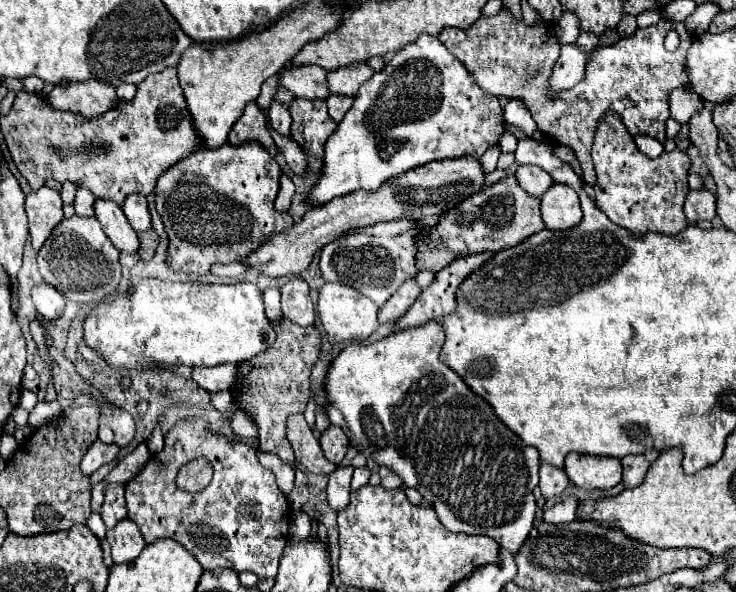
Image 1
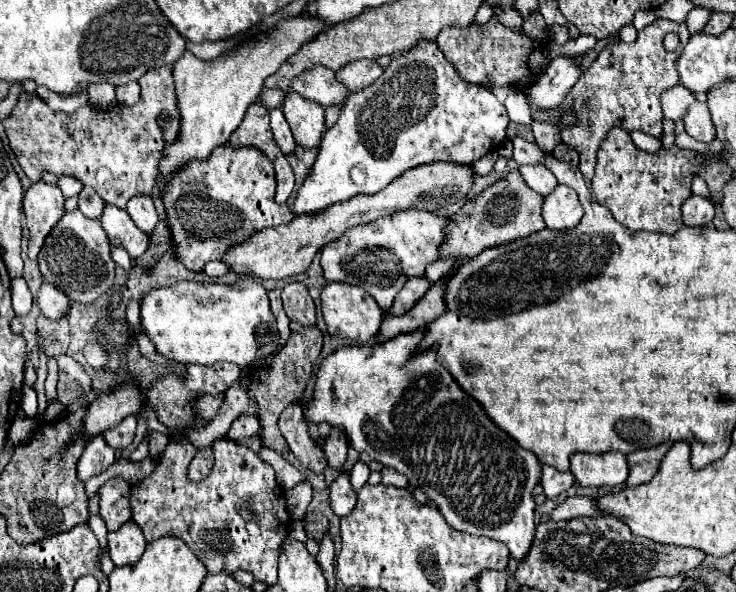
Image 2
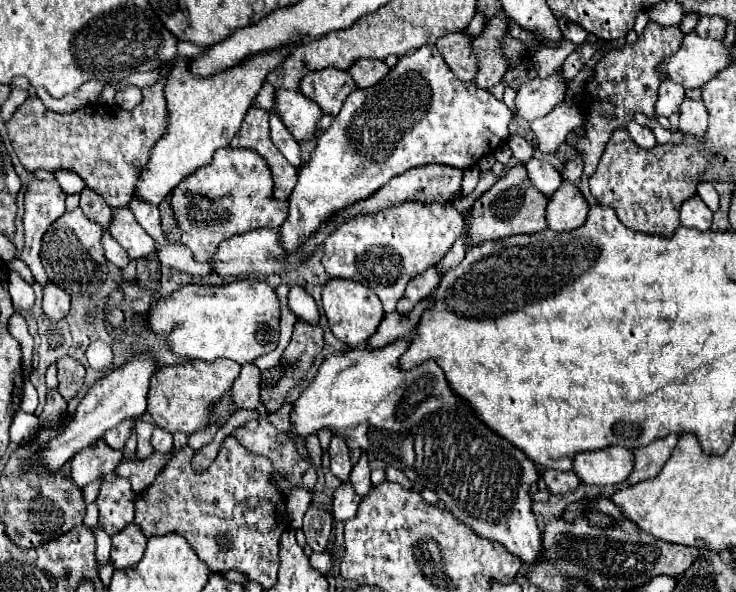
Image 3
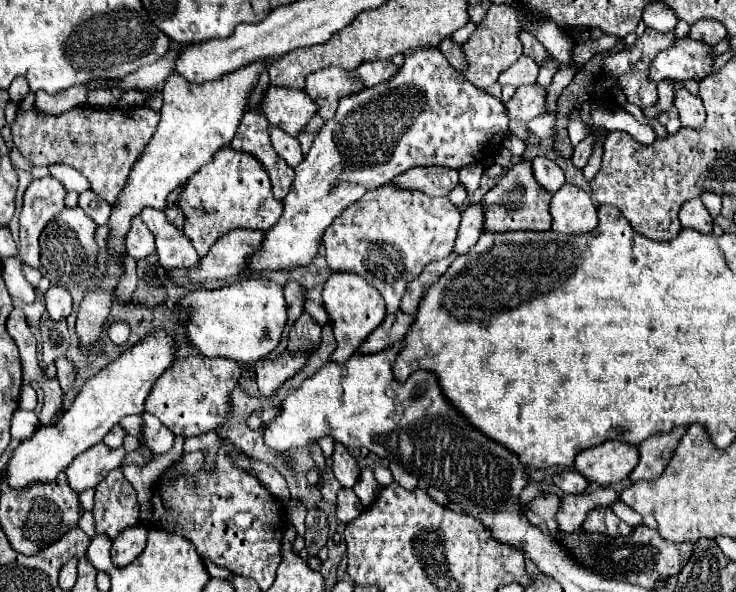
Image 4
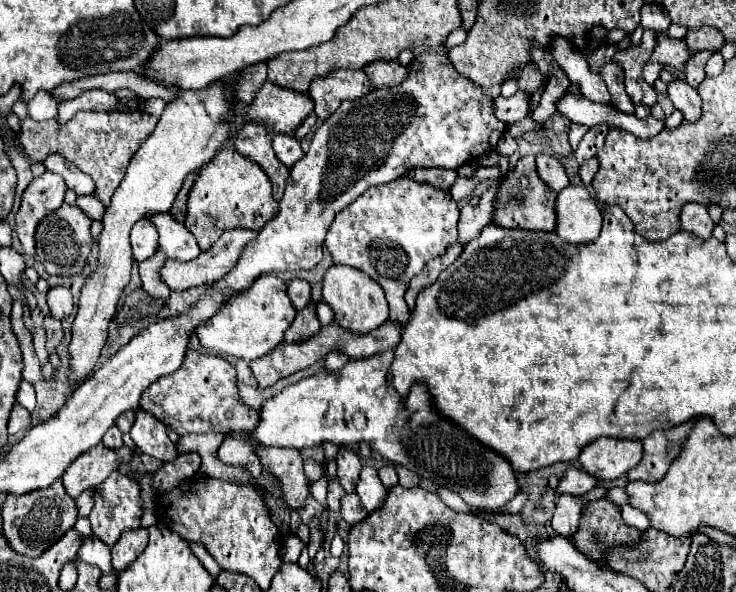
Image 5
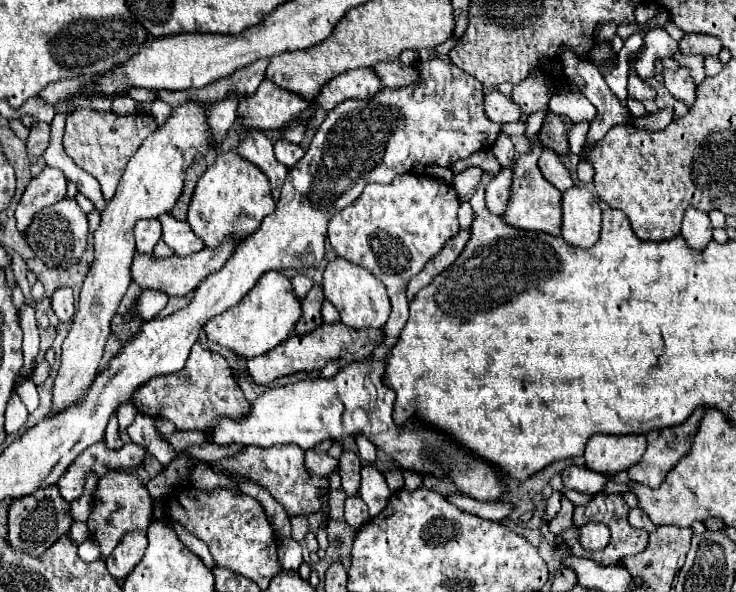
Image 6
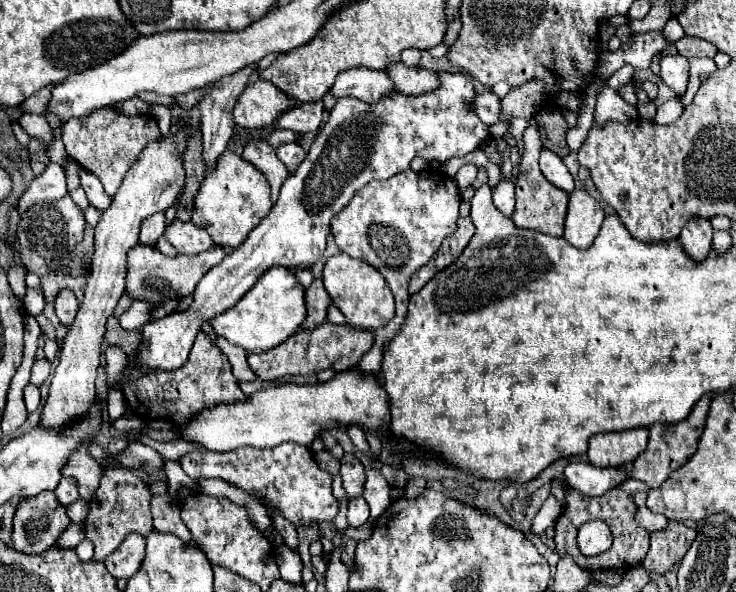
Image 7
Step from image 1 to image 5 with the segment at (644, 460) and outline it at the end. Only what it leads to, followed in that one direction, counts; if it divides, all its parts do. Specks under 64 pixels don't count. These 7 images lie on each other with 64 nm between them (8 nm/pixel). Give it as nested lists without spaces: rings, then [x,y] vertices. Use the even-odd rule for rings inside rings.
[[[692,420],[688,424],[680,424],[676,428],[668,428],[668,430],[660,430],[660,432],[648,434],[642,440],[642,444],[644,444],[644,456],[642,456],[640,464],[628,472],[628,480],[642,480],[642,482],[658,482],[658,480],[662,480],[666,476],[670,464],[674,462],[674,458],[680,454],[680,448],[684,446],[684,440],[688,438],[688,432],[692,430],[694,422],[696,420]]]

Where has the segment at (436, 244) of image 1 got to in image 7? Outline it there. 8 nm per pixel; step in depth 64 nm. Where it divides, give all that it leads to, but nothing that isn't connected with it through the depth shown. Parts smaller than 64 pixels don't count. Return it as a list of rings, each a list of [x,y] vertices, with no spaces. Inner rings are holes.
[[[530,120],[526,132],[524,132],[524,158],[520,162],[520,174],[516,176],[516,212],[512,216],[512,222],[520,228],[528,228],[528,230],[536,230],[536,232],[544,232],[550,236],[560,238],[564,234],[564,218],[566,218],[566,210],[568,210],[568,194],[560,192],[560,188],[556,188],[554,184],[548,184],[548,180],[544,180],[544,176],[540,176],[540,168],[538,168],[538,156],[542,150],[542,142],[538,136],[538,126],[534,120]]]

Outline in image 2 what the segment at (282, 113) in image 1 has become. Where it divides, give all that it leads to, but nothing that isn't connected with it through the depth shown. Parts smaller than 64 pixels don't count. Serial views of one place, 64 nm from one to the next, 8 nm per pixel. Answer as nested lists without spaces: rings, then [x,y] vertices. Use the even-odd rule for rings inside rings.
[[[272,108],[272,110],[270,110],[270,126],[272,126],[274,142],[278,144],[278,148],[280,148],[286,156],[294,154],[296,142],[294,142],[294,138],[292,138],[292,132],[290,132],[290,126],[288,126],[284,114],[282,114],[278,108]]]

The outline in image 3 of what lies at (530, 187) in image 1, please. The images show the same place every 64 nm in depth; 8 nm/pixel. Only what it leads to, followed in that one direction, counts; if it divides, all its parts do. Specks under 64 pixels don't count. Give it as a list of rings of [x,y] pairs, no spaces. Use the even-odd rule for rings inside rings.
[[[532,158],[526,162],[528,168],[528,178],[532,180],[532,184],[546,196],[552,196],[560,184],[562,184],[562,176],[560,172],[546,160],[540,158]]]

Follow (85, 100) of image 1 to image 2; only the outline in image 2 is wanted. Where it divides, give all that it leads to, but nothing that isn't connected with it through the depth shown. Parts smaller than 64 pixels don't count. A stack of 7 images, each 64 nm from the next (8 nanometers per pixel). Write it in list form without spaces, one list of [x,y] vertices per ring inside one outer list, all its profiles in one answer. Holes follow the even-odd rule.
[[[90,84],[88,86],[88,106],[96,108],[108,108],[116,104],[114,86],[112,84]]]

